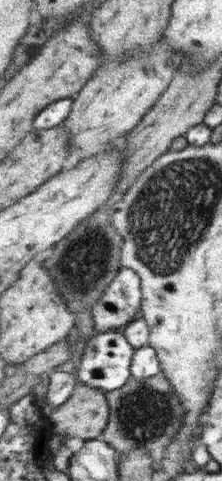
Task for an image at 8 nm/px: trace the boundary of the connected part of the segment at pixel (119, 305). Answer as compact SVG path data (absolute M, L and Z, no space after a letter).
M122 268L91 308L94 334L124 329L140 318L142 298L142 278L138 271Z

